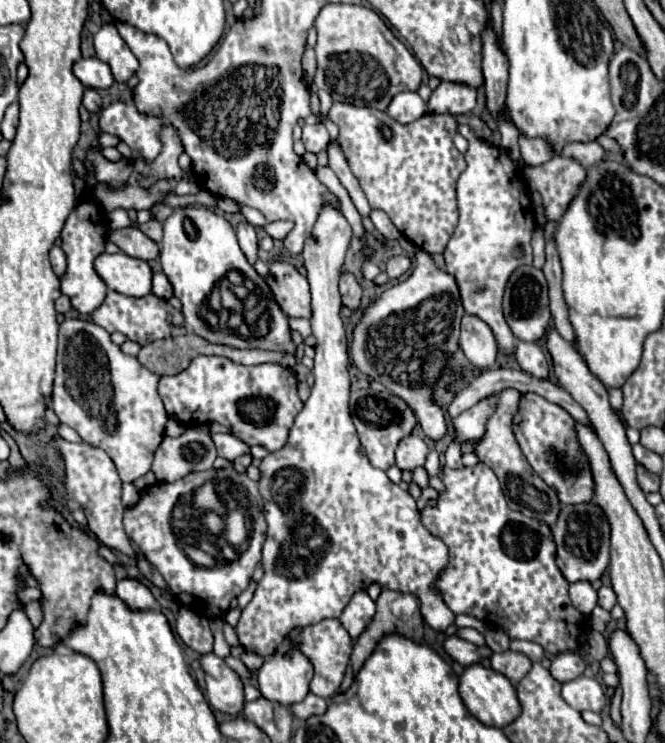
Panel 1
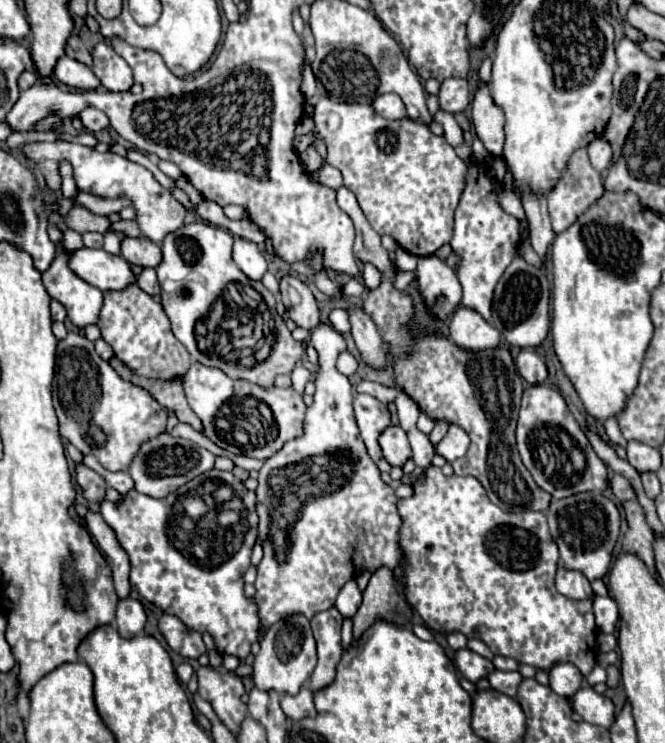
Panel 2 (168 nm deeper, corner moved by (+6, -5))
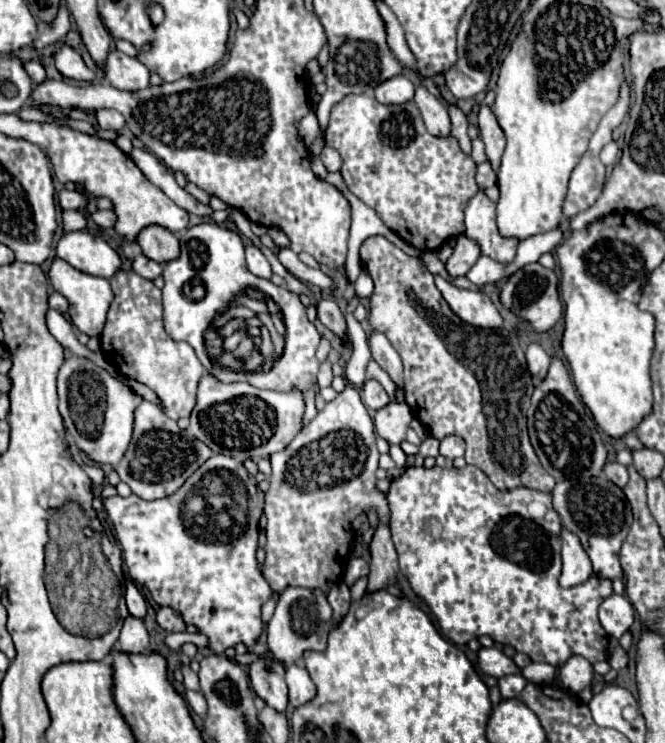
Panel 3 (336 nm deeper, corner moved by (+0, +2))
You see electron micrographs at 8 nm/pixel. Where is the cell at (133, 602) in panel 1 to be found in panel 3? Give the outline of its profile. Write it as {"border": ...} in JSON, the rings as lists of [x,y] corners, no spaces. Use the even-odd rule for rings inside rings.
{"border":[[[129,616],[123,622],[121,636],[119,636],[119,652],[125,654],[141,654],[149,648],[149,634],[145,630],[143,620]]]}

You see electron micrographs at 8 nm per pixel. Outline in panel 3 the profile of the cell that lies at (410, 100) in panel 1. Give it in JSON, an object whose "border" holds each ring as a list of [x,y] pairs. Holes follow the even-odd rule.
{"border":[[[403,74],[393,76],[375,88],[375,100],[381,104],[409,102],[409,100],[413,100],[413,94],[415,94],[415,84],[413,84],[413,80],[409,80]]]}

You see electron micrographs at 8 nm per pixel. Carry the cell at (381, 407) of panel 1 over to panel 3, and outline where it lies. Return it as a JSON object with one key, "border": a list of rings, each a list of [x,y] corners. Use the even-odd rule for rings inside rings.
{"border":[[[367,380],[363,386],[363,402],[365,402],[365,406],[379,410],[381,406],[389,404],[389,396],[377,380]]]}

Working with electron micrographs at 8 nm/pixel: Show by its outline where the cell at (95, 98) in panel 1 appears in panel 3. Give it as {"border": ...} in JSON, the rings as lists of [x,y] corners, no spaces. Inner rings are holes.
{"border":[[[97,110],[97,124],[99,128],[103,130],[113,130],[113,132],[119,132],[123,126],[125,126],[125,118],[117,112],[117,110]]]}

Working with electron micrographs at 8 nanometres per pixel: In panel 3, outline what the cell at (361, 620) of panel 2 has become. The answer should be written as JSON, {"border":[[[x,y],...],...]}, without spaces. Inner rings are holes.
{"border":[[[383,522],[377,524],[373,538],[369,542],[369,552],[371,552],[371,562],[369,562],[371,574],[369,574],[367,590],[379,590],[395,582],[399,564],[397,564],[397,552],[395,552],[387,524]]]}

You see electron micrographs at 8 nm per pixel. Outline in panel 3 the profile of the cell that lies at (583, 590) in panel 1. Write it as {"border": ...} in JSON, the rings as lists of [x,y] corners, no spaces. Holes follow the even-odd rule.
{"border":[[[561,530],[561,542],[563,542],[563,574],[561,574],[561,586],[569,588],[569,586],[577,586],[581,582],[585,582],[585,578],[589,578],[593,574],[591,568],[591,560],[585,554],[579,538],[569,532],[569,530]]]}

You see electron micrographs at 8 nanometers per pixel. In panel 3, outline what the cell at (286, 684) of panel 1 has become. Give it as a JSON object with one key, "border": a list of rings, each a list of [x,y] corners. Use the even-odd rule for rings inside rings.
{"border":[[[287,586],[277,600],[273,618],[269,620],[269,650],[287,666],[303,656],[305,650],[325,650],[325,638],[331,630],[331,606],[325,592]]]}

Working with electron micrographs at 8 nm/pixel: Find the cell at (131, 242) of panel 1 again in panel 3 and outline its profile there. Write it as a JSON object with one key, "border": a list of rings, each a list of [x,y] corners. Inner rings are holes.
{"border":[[[147,226],[145,230],[141,230],[141,234],[137,236],[137,244],[147,258],[159,264],[179,258],[179,240],[163,226]]]}

